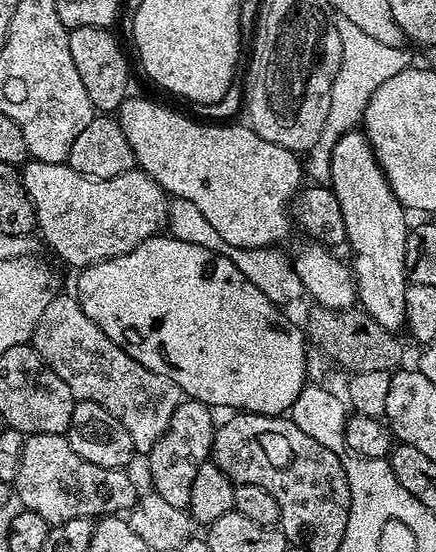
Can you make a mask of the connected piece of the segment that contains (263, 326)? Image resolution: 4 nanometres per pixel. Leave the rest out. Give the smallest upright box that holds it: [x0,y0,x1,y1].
[76,233,307,416]

